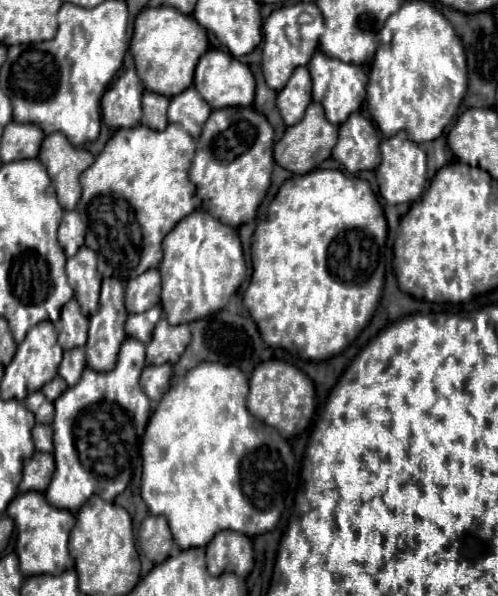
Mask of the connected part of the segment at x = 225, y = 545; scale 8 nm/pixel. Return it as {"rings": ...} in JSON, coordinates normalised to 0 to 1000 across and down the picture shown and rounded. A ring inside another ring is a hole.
{"rings":[[[440,891],[412,918],[416,958],[424,965],[472,961],[496,968],[508,955],[508,914],[504,904],[476,891]]]}

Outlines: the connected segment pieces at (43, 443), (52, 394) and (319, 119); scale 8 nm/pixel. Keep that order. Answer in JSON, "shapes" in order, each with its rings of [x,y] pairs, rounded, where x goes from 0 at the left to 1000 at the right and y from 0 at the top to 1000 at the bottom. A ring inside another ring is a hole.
{"shapes":[[[[70,713],[66,740],[74,757],[106,757],[106,720],[102,713]]],[[[110,633],[102,643],[94,643],[94,646],[86,646],[86,663],[94,663],[94,669],[102,669],[102,673],[110,673],[127,656],[135,653],[135,643],[122,636],[122,633]]],[[[624,173],[612,186],[612,196],[596,210],[576,213],[572,227],[552,240],[548,263],[552,263],[556,277],[564,277],[568,284],[576,284],[592,294],[612,294],[665,260],[673,240],[677,240],[677,210],[669,210],[653,200],[649,180],[641,173]]]]}

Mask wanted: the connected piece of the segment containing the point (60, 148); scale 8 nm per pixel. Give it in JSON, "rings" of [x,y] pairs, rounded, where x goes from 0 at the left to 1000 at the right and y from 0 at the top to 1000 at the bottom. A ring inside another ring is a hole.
{"rings":[[[94,227],[78,270],[94,280],[102,304],[106,304],[106,320],[127,351],[151,351],[159,327],[163,327],[163,310],[159,310],[159,294],[191,270],[191,263],[171,253],[171,250],[151,250],[127,227]]]}

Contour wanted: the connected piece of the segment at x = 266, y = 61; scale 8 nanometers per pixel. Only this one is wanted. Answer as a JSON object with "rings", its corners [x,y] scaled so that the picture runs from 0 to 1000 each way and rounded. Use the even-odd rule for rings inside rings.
{"rings":[[[629,5],[572,8],[572,12],[552,15],[552,18],[536,29],[536,35],[530,35],[526,52],[528,67],[522,79],[526,82],[524,112],[528,126],[532,136],[536,136],[536,143],[540,143],[544,149],[564,153],[564,149],[572,146],[576,133],[584,129],[588,116],[600,112],[600,109],[616,109],[620,99],[624,99],[624,92],[637,86],[637,69],[641,69],[641,62],[645,62],[645,55],[649,55],[649,29],[645,29],[645,18],[637,15],[637,8],[629,8]],[[604,22],[620,22],[620,25],[629,29],[629,39],[641,39],[641,59],[604,59],[604,72],[600,72],[600,76],[584,76],[580,65],[576,65],[576,59],[572,59],[572,45],[576,45],[580,39],[596,39],[596,32],[600,32]]]}

